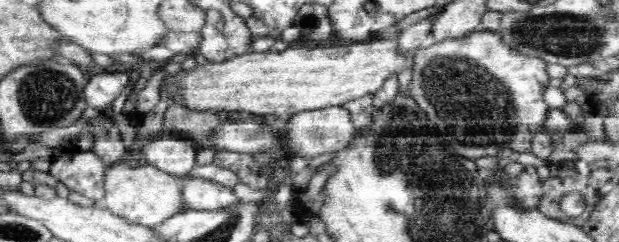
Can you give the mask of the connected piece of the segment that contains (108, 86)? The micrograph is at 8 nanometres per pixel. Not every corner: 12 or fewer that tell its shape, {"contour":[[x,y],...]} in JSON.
{"contour":[[126,68],[94,75],[87,106],[102,111],[128,86]]}

